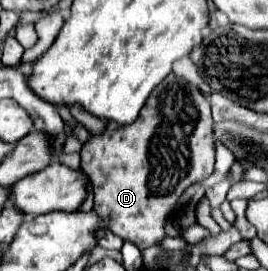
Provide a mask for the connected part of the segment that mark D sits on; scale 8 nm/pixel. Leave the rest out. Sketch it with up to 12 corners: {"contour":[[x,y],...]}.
{"contour":[[170,73],[82,145],[94,211],[138,249],[212,175],[210,103]]}

